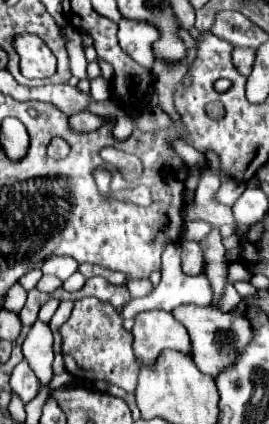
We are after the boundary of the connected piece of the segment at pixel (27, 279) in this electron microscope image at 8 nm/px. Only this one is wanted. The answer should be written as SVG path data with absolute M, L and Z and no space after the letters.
M30 270L28 274L24 274L18 282L24 286L24 290L32 290L32 288L36 288L36 284L38 284L38 280L42 278L42 270Z

